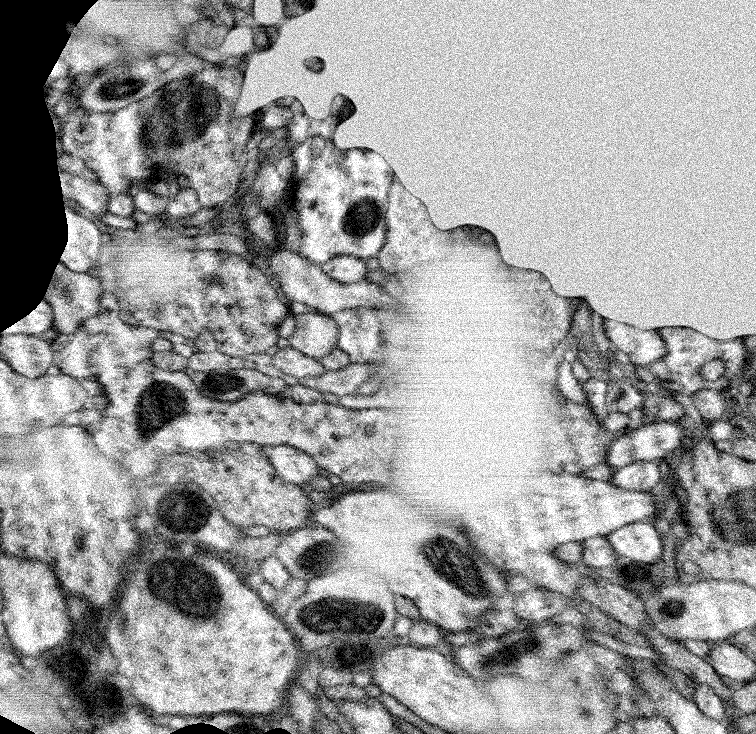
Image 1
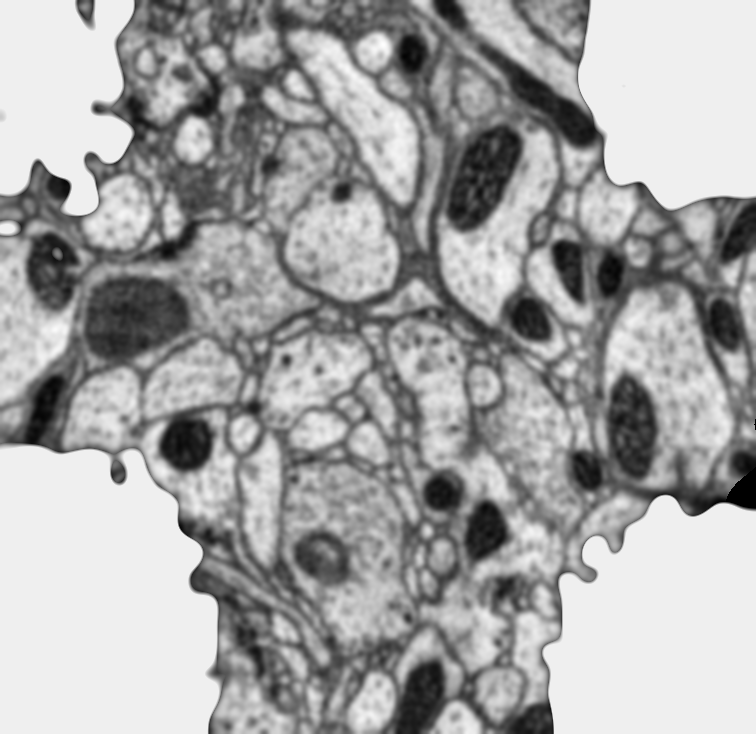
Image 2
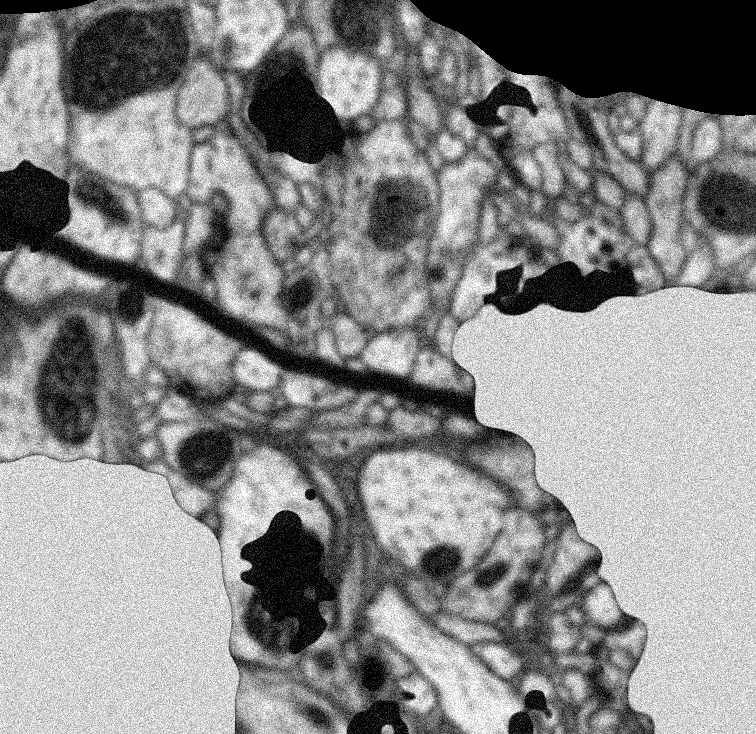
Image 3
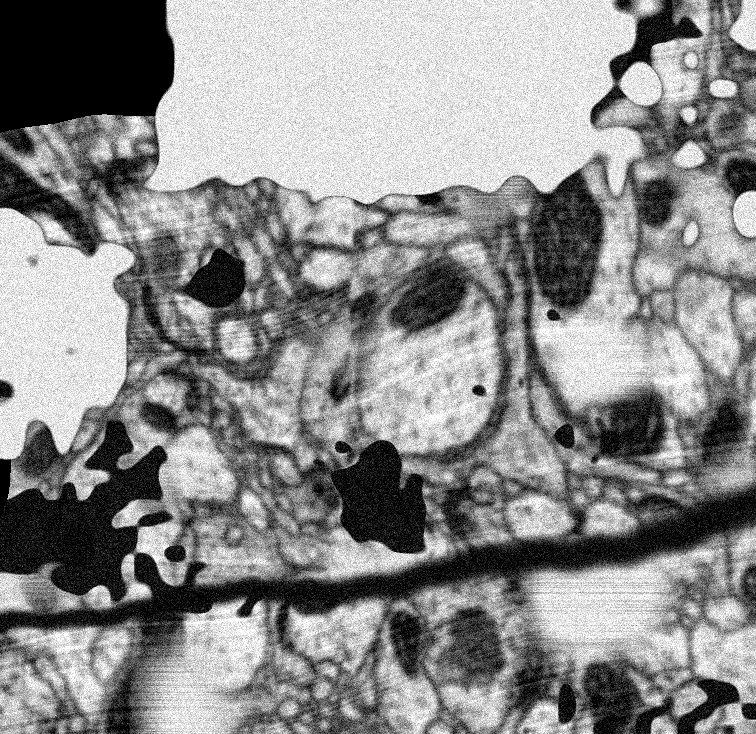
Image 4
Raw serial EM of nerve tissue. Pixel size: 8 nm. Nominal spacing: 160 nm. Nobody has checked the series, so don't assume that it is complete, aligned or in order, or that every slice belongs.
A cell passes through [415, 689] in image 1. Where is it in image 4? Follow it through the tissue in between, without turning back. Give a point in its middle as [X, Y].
[702, 310]

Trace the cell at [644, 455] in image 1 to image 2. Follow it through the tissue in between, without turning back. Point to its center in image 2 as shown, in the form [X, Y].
[280, 106]

